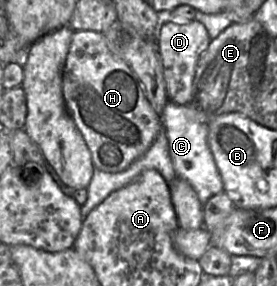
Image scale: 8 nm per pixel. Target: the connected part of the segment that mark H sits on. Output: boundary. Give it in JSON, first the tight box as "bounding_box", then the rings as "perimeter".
{"bounding_box":[62,32,162,171],"perimeter":[[[73,32],[62,71],[62,93],[68,113],[90,150],[94,167],[101,171],[124,171],[149,149],[162,128],[161,116],[147,100],[138,76],[110,52],[100,32]]]}

